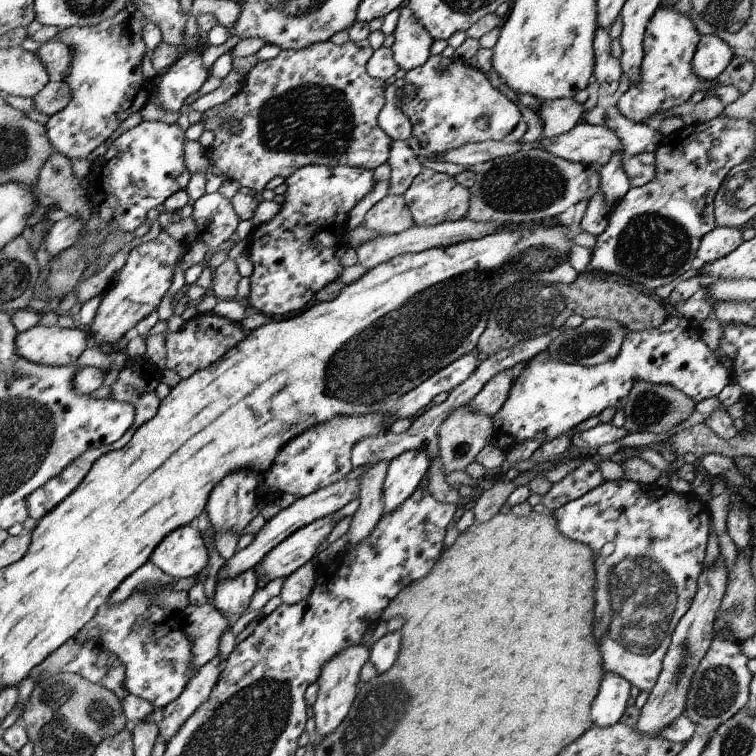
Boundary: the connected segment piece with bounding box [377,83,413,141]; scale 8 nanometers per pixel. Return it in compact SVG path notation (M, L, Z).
M390 84L384 91L384 106L379 112L377 121L380 128L393 141L407 141L413 136L412 125L408 116L404 111L396 105L397 87L395 84Z

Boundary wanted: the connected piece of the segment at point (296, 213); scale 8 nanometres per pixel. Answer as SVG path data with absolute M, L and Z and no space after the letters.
M306 165L297 168L285 178L286 192L279 212L266 222L253 228L249 236L249 259L253 271L250 278L250 293L245 303L250 312L255 311L272 318L304 311L315 302L315 296L327 284L338 280L345 269L336 257L338 249L345 245L348 214L350 210L374 188L374 170L352 165Z

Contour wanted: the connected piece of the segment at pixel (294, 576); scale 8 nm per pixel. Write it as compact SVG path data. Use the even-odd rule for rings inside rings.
M310 560L285 577L280 593L282 604L290 606L310 596L315 585L315 573L316 568Z

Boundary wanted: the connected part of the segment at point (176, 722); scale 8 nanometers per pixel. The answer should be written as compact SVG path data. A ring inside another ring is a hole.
M219 653L210 659L204 666L201 666L195 675L191 676L186 688L182 694L178 695L175 701L167 704L164 707L164 718L159 723L159 735L163 736L168 742L179 731L179 728L191 718L198 710L202 703L205 703L210 696L211 690L214 688L215 682L218 680L221 673L222 661Z

